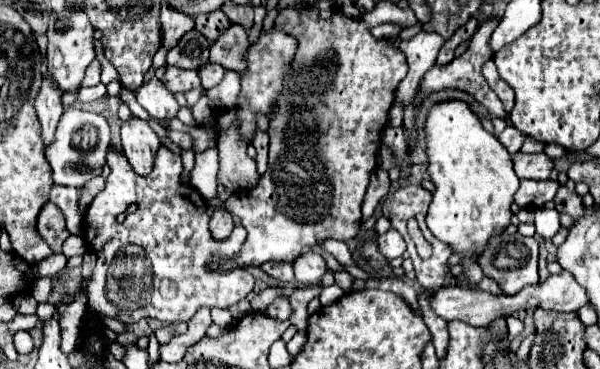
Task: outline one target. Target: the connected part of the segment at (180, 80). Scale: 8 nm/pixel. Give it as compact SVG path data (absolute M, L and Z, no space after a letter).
M168 66L162 82L170 92L186 92L192 88L200 88L200 78L196 70L178 70Z

